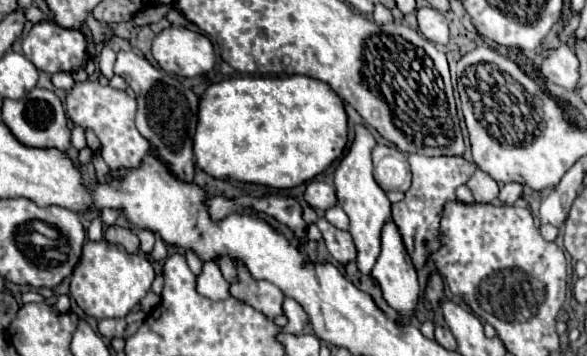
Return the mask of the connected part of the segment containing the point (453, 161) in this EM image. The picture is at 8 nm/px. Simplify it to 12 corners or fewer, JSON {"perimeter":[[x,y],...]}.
{"perimeter":[[409,156],[413,184],[393,204],[421,268],[439,248],[439,214],[477,166],[463,156]]}

